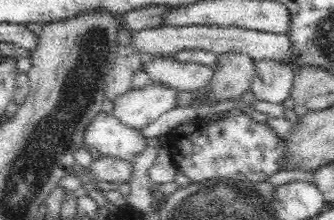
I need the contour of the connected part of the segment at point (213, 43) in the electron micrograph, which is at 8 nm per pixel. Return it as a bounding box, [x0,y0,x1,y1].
[132,25,291,62]

